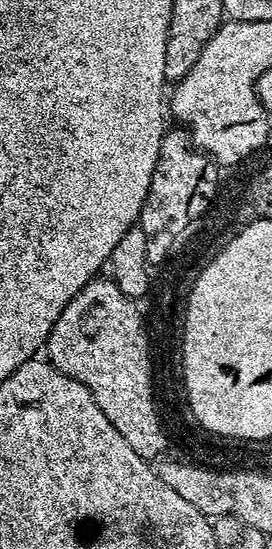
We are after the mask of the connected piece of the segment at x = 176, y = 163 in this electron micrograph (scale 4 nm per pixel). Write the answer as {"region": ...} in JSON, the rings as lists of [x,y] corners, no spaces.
{"region":[[[182,129],[169,130],[165,134],[160,142],[158,165],[154,165],[154,177],[150,177],[150,189],[138,220],[138,226],[149,237],[155,237],[159,231],[180,231],[180,227],[188,223],[188,199],[192,199],[192,191],[196,191],[201,165],[199,156],[189,151]]]}

